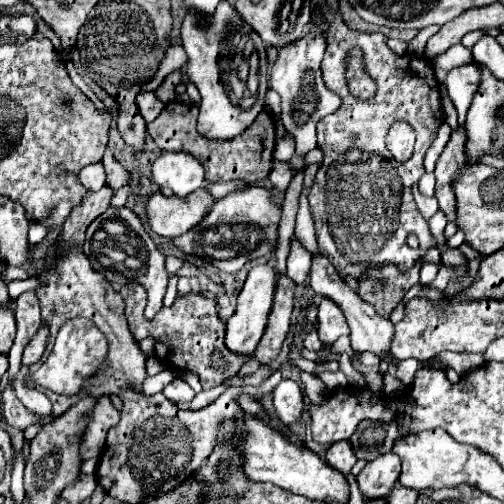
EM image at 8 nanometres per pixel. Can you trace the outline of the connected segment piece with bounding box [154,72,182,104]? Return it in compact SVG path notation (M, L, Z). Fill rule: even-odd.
M180 72L170 74L170 76L160 84L160 88L154 92L154 94L158 96L158 100L162 100L164 104L168 104L168 102L176 100L176 86L180 84L180 80L182 80Z

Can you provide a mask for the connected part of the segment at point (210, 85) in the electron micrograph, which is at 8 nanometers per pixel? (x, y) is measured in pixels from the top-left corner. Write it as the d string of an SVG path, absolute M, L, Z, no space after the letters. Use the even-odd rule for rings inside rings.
M220 2L218 4L218 10L214 12L212 16L212 24L204 24L204 26L196 26L196 18L192 14L188 14L184 18L184 24L182 24L182 46L188 54L188 64L186 64L186 76L192 84L196 84L200 96L202 96L202 102L200 102L200 116L198 116L198 132L208 138L208 140L232 140L236 138L240 132L244 132L254 120L256 116L264 110L264 90L268 90L268 86L264 86L264 76L266 76L266 70L268 70L268 62L266 62L266 48L260 40L260 36L248 28L238 12L228 4L228 2ZM228 36L248 36L256 48L256 52L260 52L260 92L258 92L258 102L252 106L252 108L242 108L242 106L234 106L224 90L224 84L222 84L222 70L220 70L220 46L222 42L228 40Z

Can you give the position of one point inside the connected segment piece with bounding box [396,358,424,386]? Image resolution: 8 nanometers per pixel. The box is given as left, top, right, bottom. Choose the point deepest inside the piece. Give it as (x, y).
(405, 372)

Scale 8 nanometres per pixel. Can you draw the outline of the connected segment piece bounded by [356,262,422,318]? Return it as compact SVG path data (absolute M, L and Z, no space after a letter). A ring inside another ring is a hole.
M420 262L414 264L412 270L408 270L408 272L400 272L394 264L380 266L380 268L368 268L358 278L356 294L364 302L370 302L380 316L388 318L390 312L404 298L404 292L410 286L418 284L420 268L422 268Z

